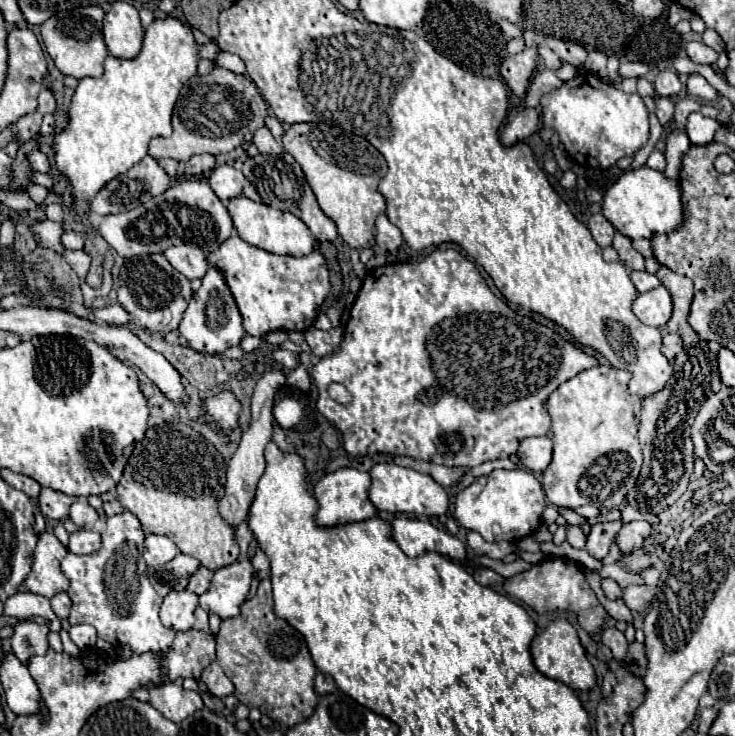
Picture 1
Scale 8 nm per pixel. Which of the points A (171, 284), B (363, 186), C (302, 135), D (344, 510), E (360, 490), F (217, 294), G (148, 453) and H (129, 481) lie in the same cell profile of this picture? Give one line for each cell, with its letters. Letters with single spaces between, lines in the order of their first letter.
A
B C
D E
F
G H

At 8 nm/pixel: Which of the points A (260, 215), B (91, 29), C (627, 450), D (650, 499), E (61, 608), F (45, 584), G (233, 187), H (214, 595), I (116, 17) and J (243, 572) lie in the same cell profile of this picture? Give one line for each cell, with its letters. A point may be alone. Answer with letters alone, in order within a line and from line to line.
A
B
C
D
E
F
G
H J
I

